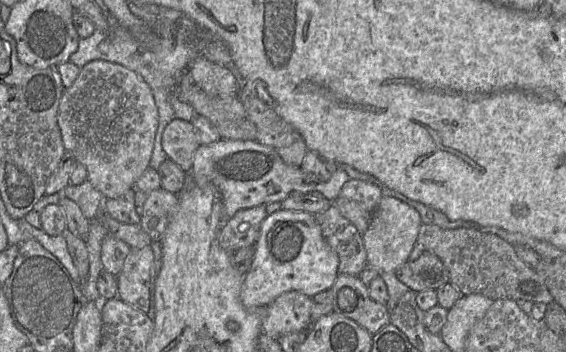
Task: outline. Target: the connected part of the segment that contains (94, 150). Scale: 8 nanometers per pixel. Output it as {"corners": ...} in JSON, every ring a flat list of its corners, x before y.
{"corners":[[95,60,82,67,74,83,63,92,57,122,66,151,85,166,87,179,108,199,118,198,135,187,136,181,150,166,158,128,157,107,149,85,120,64]]}

